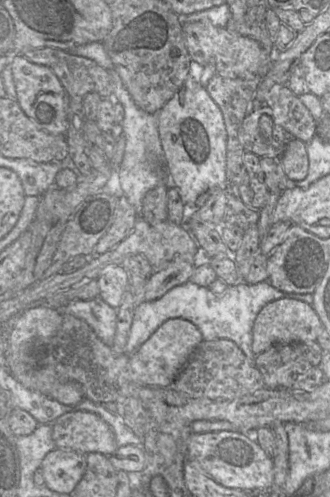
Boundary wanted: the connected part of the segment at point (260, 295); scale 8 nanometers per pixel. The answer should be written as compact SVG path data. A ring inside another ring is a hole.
M191 280L175 286L159 299L139 300L135 306L133 321L125 352L133 354L168 319L183 318L197 326L204 340L228 339L233 341L250 360L256 356L252 350L253 325L261 309L277 299L292 298L312 306L313 294L286 293L273 287L268 281L248 284L240 281L230 285L223 293L214 293Z

